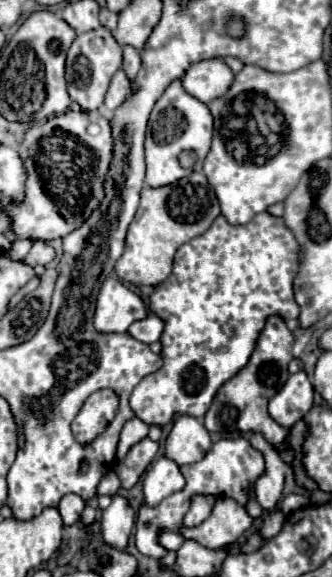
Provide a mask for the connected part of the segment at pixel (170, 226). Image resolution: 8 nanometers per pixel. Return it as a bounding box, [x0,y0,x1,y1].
[115,172,219,286]

